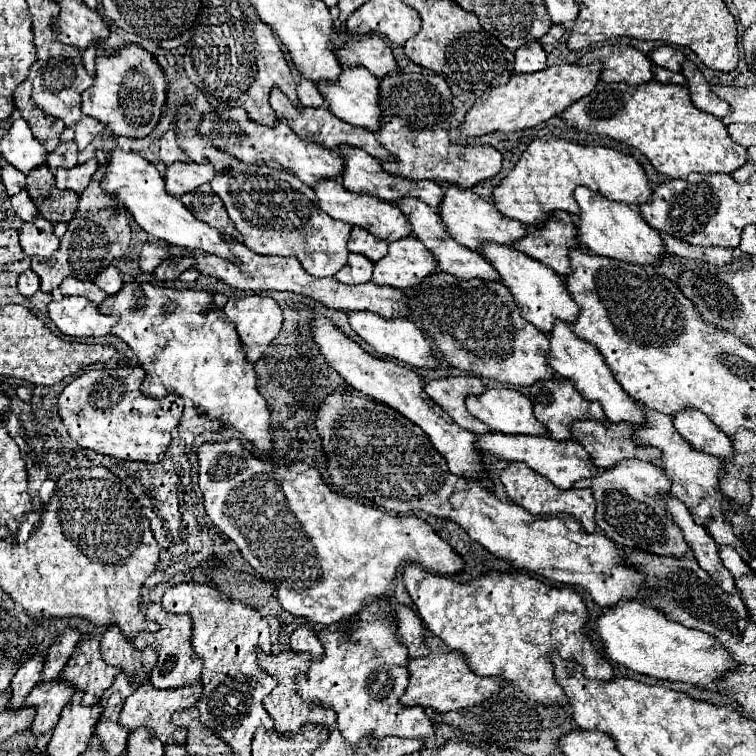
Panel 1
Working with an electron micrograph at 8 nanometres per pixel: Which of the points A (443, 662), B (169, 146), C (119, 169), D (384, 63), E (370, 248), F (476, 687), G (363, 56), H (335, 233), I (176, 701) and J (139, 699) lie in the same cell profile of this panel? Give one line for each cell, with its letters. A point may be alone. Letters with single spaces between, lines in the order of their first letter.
A F
B
C
D G
E
H
I J

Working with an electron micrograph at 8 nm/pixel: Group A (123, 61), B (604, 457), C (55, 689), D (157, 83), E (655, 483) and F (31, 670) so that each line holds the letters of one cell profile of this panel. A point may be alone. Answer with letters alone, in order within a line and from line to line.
A D
B
C
E
F

